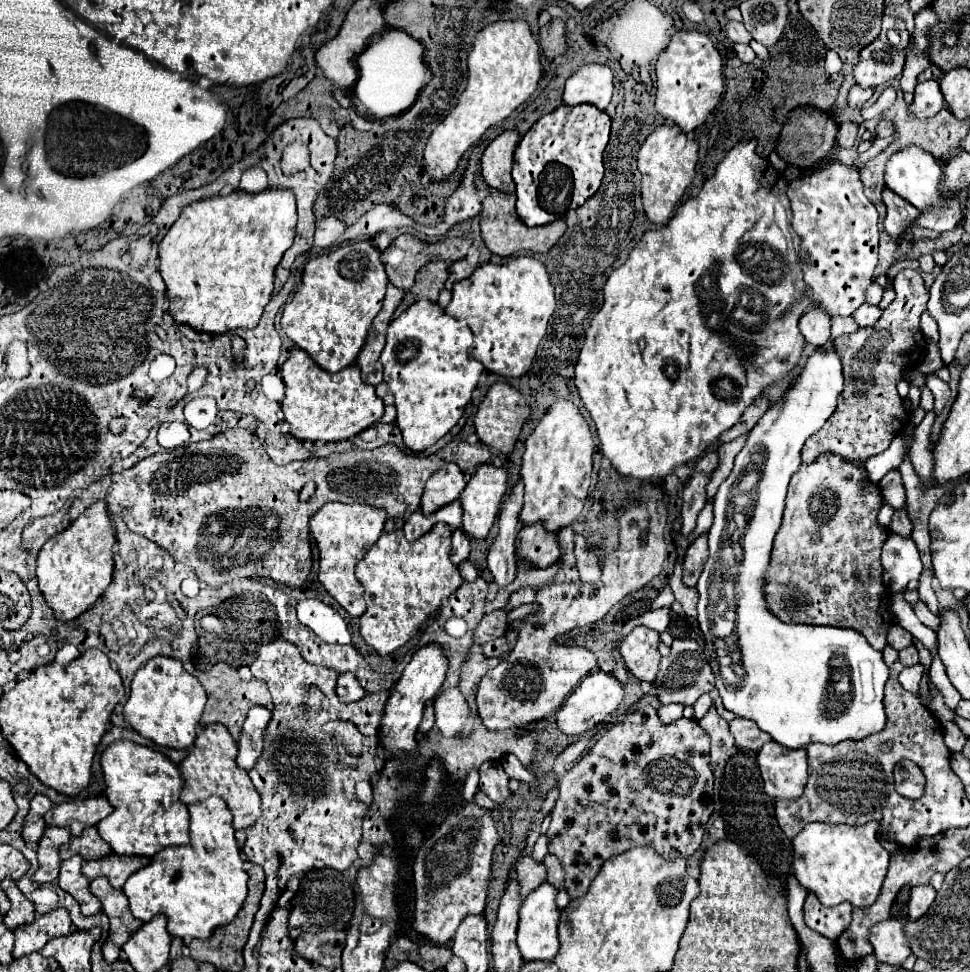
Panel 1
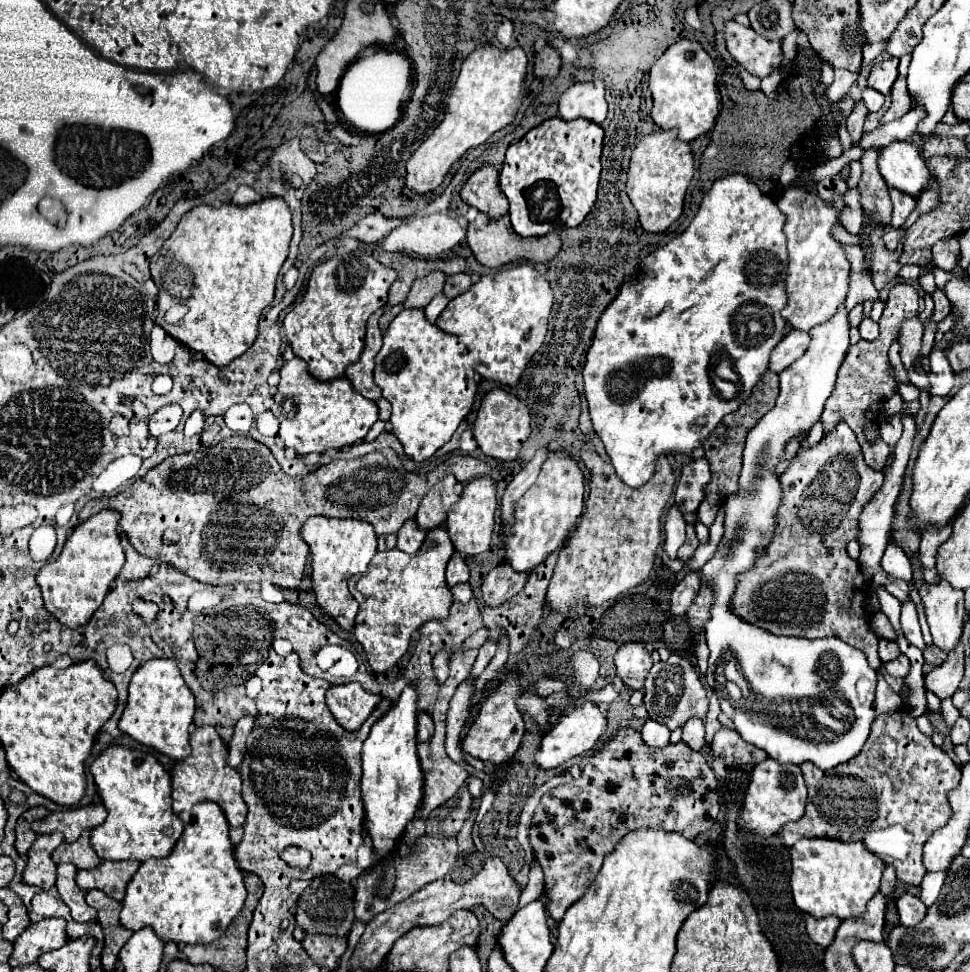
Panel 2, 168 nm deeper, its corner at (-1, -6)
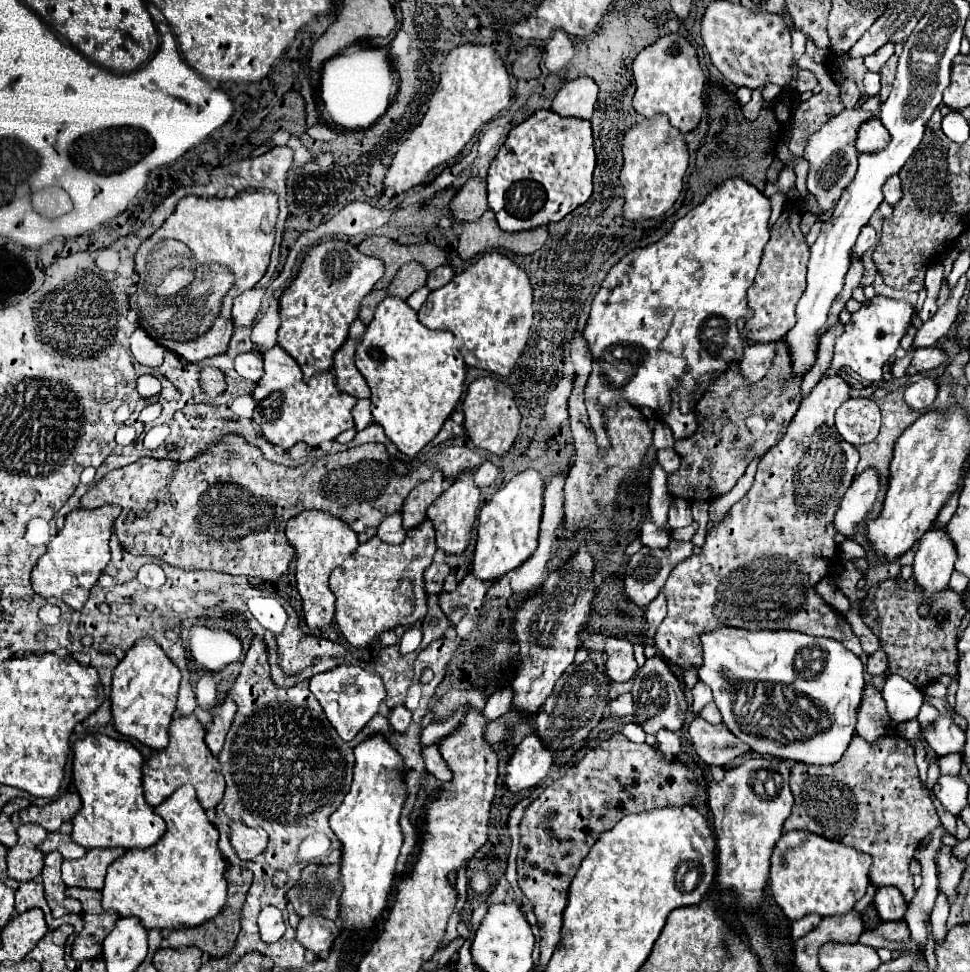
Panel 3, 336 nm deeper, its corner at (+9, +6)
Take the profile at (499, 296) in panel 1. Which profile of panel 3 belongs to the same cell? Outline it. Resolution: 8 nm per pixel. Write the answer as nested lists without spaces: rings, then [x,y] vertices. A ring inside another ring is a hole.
[[[498,252],[484,254],[476,264],[466,268],[462,274],[456,274],[450,284],[430,292],[428,300],[418,312],[418,318],[426,328],[450,330],[460,340],[460,352],[466,371],[474,367],[492,372],[496,376],[508,376],[528,342],[528,332],[532,326],[532,286],[524,270],[518,268],[510,258]]]

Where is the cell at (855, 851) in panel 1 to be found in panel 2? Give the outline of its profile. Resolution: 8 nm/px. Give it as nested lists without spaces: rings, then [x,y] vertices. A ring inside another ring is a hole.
[[[804,838],[790,850],[790,888],[794,904],[814,918],[852,918],[866,912],[868,900],[878,892],[884,862],[868,852],[862,842],[842,842],[832,838]]]

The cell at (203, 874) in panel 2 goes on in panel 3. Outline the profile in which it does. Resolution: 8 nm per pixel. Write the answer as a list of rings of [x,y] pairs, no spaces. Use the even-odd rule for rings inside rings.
[[[190,784],[174,790],[174,794],[170,794],[154,808],[154,812],[166,822],[166,834],[146,850],[126,850],[124,856],[108,866],[106,884],[102,888],[102,908],[116,910],[120,916],[136,916],[146,930],[176,930],[198,926],[214,918],[226,902],[226,862],[218,850],[218,830],[208,822],[204,808],[198,806],[194,788]]]

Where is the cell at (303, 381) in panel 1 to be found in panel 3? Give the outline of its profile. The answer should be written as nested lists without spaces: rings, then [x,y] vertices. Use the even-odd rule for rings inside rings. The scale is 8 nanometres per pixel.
[[[280,346],[264,352],[264,376],[258,380],[252,398],[256,400],[252,420],[260,426],[264,438],[282,450],[290,450],[298,442],[316,448],[320,442],[336,440],[340,432],[354,426],[350,412],[356,404],[356,398],[338,394],[334,386],[334,374],[318,372],[304,380],[300,366]]]

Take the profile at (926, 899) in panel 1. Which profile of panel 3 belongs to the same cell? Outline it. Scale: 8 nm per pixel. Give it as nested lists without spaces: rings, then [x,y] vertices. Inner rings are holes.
[[[892,886],[888,888],[878,888],[876,894],[874,894],[874,900],[872,904],[876,906],[878,910],[878,916],[882,922],[896,922],[896,920],[902,920],[908,906],[902,898],[902,894],[898,894],[898,890],[894,890]]]

